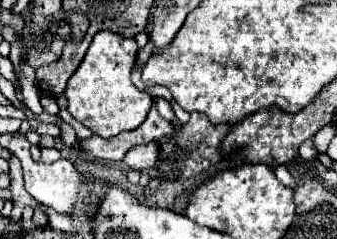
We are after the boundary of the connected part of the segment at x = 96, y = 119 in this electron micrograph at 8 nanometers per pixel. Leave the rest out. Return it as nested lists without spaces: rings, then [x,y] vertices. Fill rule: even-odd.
[[[102,30],[94,36],[82,64],[72,74],[66,86],[68,112],[102,138],[116,136],[124,130],[136,130],[152,108],[152,98],[138,90],[130,80],[130,70],[136,62],[138,44],[134,38],[124,38],[110,30]]]

